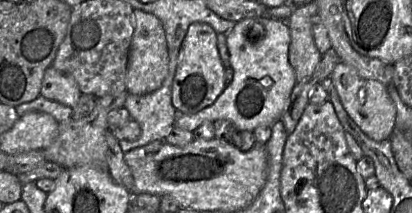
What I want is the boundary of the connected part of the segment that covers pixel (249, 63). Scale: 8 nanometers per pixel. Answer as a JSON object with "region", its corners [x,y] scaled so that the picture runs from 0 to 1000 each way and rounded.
{"region":[[[638,75],[638,80],[604,85],[604,89],[612,89],[617,99],[621,99],[621,108],[629,108],[633,117],[629,178],[607,183],[602,174],[602,146],[597,146],[597,136],[592,136],[592,131],[573,131],[573,117],[575,117],[573,108],[566,122],[566,131],[549,160],[551,221],[553,221],[553,244],[556,244],[556,282],[558,282],[561,319],[566,324],[563,380],[549,404],[544,427],[534,441],[534,451],[524,465],[524,474],[515,493],[490,512],[488,521],[483,521],[473,535],[447,535],[447,531],[439,531],[430,516],[425,573],[422,573],[422,596],[434,596],[434,601],[456,610],[461,620],[468,620],[495,568],[519,573],[522,563],[541,559],[541,563],[553,563],[556,573],[561,573],[566,582],[566,592],[580,610],[600,610],[600,615],[614,620],[617,606],[626,592],[655,592],[658,596],[672,563],[682,559],[682,545],[684,545],[687,516],[694,498],[694,484],[706,446],[706,432],[709,432],[714,404],[721,390],[716,338],[714,338],[709,310],[704,305],[701,277],[699,277],[701,211],[704,211],[704,192],[706,192],[701,127],[699,127],[694,99],[675,94],[675,89],[655,80],[655,75]]]}

